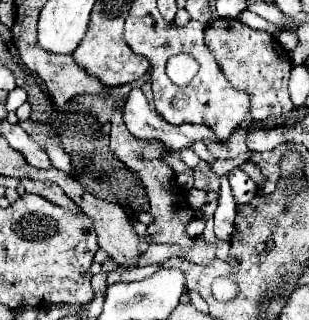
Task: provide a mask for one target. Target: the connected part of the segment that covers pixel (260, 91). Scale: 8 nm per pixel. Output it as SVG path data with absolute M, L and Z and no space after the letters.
M215 20L205 30L205 44L213 52L223 76L229 80L233 88L249 94L251 100L251 118L265 120L269 116L281 116L293 110L293 102L289 98L287 82L291 72L291 60L287 50L267 32L253 30L239 20Z

